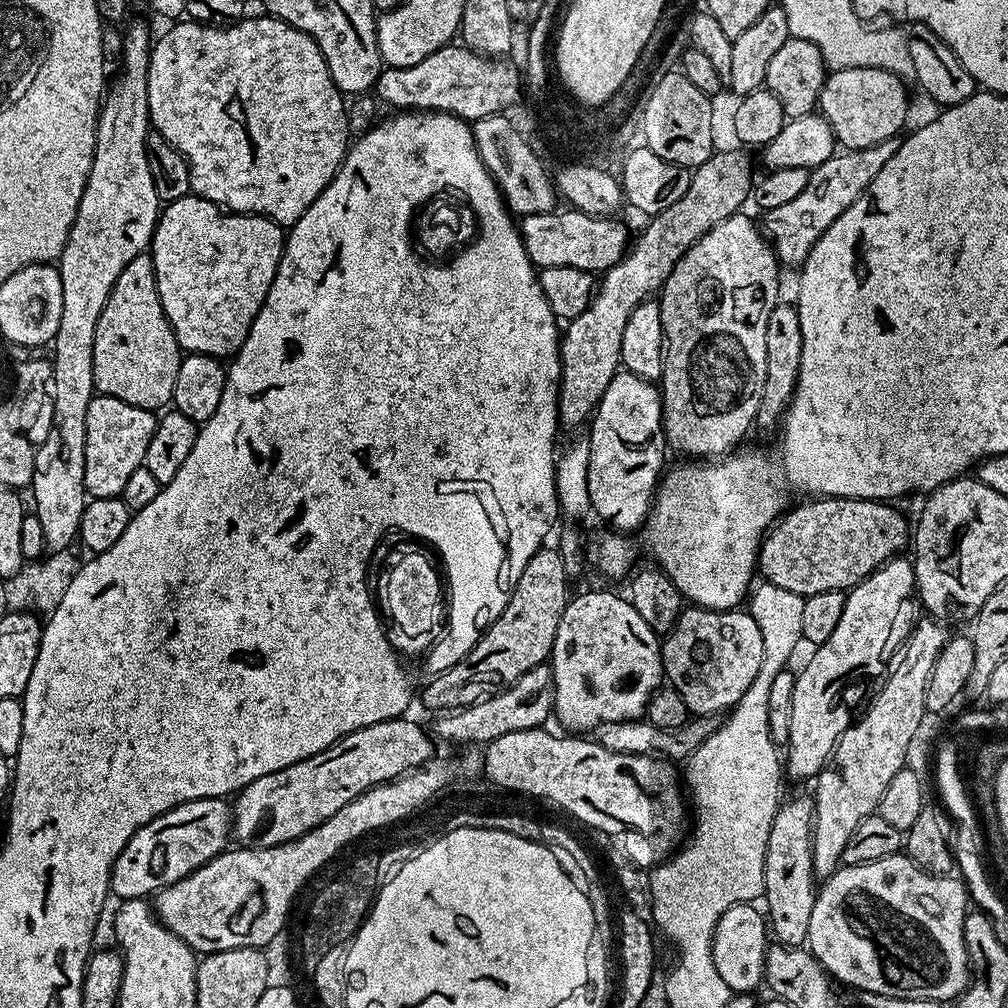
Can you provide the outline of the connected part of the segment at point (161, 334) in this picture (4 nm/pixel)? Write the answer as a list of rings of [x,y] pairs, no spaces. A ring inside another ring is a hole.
[[[145,254],[134,258],[118,274],[114,286],[110,290],[110,298],[106,298],[106,306],[98,318],[98,330],[94,334],[94,382],[96,392],[114,396],[124,402],[130,402],[139,408],[149,410],[163,409],[171,401],[172,391],[178,378],[182,349],[176,341],[174,330],[162,310],[162,302],[158,298],[158,282],[154,274],[154,262],[151,255]]]

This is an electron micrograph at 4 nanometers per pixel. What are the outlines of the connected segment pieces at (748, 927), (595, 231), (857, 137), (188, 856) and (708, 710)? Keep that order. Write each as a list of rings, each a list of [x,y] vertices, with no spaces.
[[[752,902],[735,904],[726,909],[722,918],[718,918],[712,935],[711,967],[726,982],[732,993],[755,993],[755,988],[762,984],[764,971],[764,953],[768,951],[770,932],[766,927],[766,916],[756,909]]]
[[[577,210],[541,212],[531,217],[532,244],[530,255],[537,269],[574,266],[593,274],[603,274],[621,260],[630,247],[628,228],[616,218],[591,216]]]
[[[847,68],[829,71],[824,77],[824,85],[820,91],[818,112],[832,127],[837,145],[844,150],[855,150],[869,148],[883,140],[893,139],[897,135],[896,131],[908,120],[908,92],[904,89],[904,84],[905,81],[901,77],[881,68]]]
[[[212,797],[179,804],[131,836],[112,867],[109,889],[123,901],[149,897],[219,856],[227,849],[231,834],[232,808],[225,799]]]
[[[685,607],[675,628],[663,637],[660,660],[664,663],[664,675],[667,683],[682,694],[689,713],[712,716],[731,709],[765,667],[762,630],[758,630],[751,611],[740,611]]]

